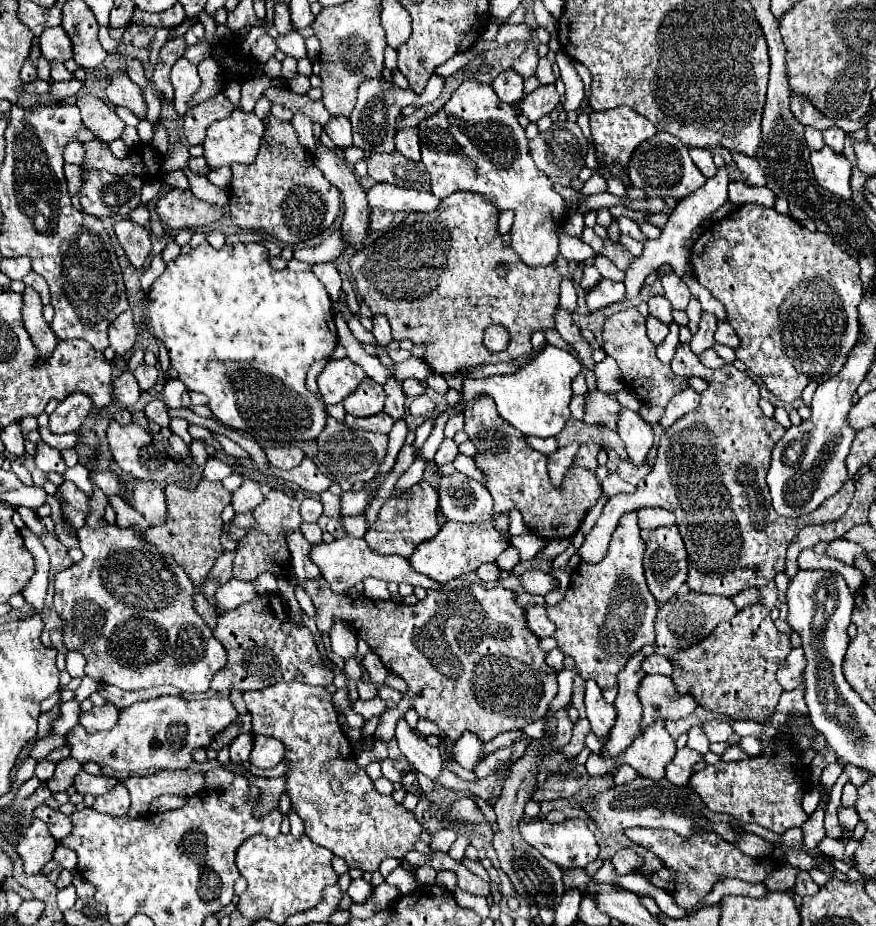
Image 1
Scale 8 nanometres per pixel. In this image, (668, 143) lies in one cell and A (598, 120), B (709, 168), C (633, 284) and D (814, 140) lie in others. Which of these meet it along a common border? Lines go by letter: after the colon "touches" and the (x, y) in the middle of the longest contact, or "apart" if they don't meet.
A: touches (637, 147)
B: touches (696, 164)
C: touches (694, 190)
D: apart

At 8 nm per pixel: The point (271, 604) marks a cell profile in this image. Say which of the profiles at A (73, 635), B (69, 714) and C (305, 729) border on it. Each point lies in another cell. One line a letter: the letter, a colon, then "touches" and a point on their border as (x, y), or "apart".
A: touches (226, 657)
B: apart
C: touches (285, 681)

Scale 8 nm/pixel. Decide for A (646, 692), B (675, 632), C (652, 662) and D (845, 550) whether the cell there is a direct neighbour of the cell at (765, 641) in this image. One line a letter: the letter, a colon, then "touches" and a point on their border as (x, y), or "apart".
A: touches (680, 694)
B: touches (705, 637)
C: touches (672, 666)
D: apart

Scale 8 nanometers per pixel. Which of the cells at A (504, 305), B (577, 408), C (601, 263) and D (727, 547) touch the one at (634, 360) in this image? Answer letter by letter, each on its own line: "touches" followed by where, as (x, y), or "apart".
A: apart
B: apart
C: apart
D: touches (676, 373)

